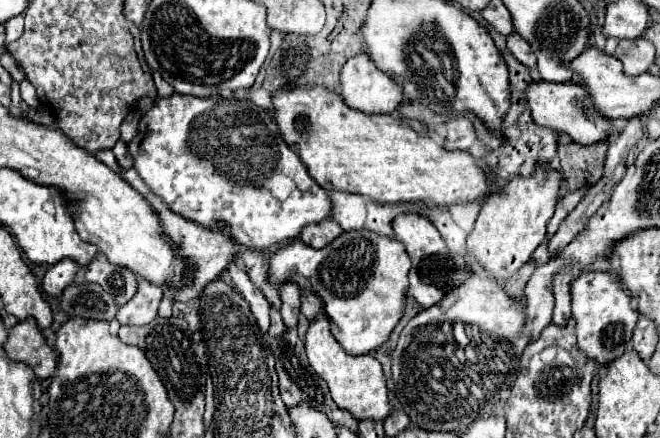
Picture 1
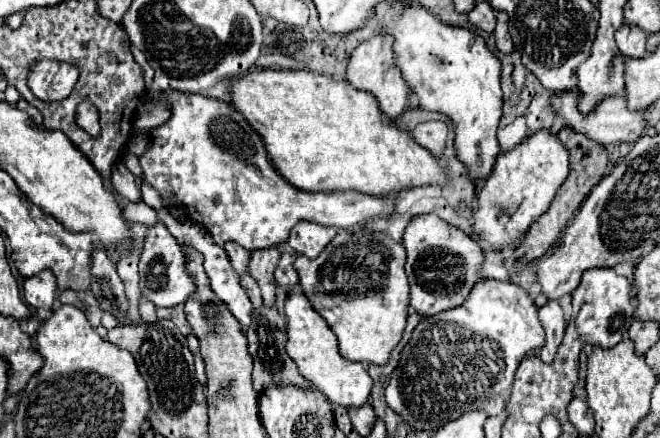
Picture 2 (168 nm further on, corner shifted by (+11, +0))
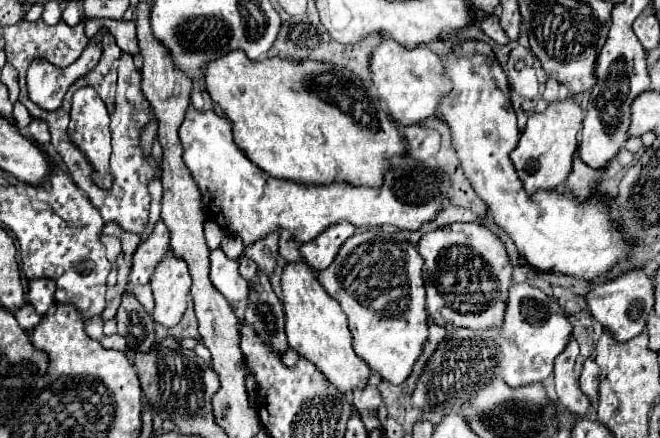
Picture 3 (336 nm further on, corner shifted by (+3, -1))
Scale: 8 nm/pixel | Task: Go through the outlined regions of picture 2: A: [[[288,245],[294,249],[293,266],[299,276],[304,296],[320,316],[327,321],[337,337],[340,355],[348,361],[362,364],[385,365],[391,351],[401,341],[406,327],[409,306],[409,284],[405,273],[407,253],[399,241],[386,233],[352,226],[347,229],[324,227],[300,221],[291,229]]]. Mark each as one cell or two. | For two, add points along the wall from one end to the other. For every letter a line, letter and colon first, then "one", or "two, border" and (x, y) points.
A: two, border (339, 230), (330, 242), (313, 258), (302, 253), (296, 254)

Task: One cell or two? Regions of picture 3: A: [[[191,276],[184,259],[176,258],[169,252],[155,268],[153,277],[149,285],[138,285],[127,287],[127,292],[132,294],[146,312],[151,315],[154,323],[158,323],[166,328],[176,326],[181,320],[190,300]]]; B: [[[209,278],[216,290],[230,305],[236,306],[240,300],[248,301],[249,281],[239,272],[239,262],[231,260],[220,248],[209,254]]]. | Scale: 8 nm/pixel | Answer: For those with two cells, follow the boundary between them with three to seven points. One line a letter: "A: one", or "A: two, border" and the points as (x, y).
A: two, border (149, 284), (154, 302), (151, 314)
B: one

